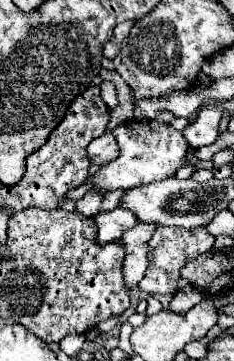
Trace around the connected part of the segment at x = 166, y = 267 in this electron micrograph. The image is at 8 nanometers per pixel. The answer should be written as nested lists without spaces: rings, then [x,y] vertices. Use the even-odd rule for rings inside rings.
[[[158,226],[154,236],[148,242],[148,248],[150,248],[148,250],[148,270],[142,282],[138,284],[138,288],[148,294],[174,294],[178,290],[178,280],[180,280],[178,270],[188,260],[208,252],[214,246],[214,240],[216,238],[204,226],[198,226],[194,230],[186,230],[178,226]]]

